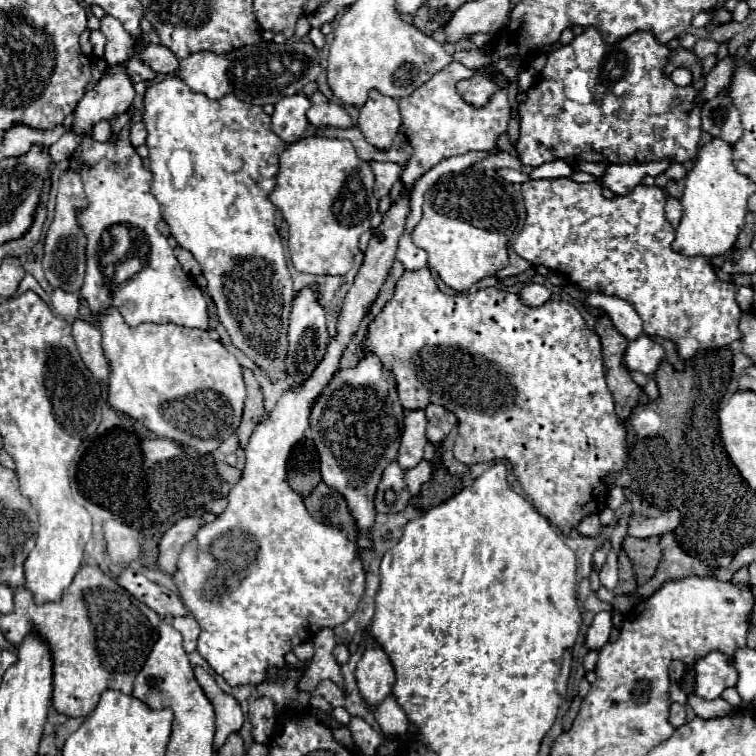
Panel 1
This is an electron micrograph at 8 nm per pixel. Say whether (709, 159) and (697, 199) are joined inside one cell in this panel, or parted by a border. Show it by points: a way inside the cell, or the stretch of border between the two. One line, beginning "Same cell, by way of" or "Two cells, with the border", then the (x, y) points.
Same cell, by way of (706, 181)

